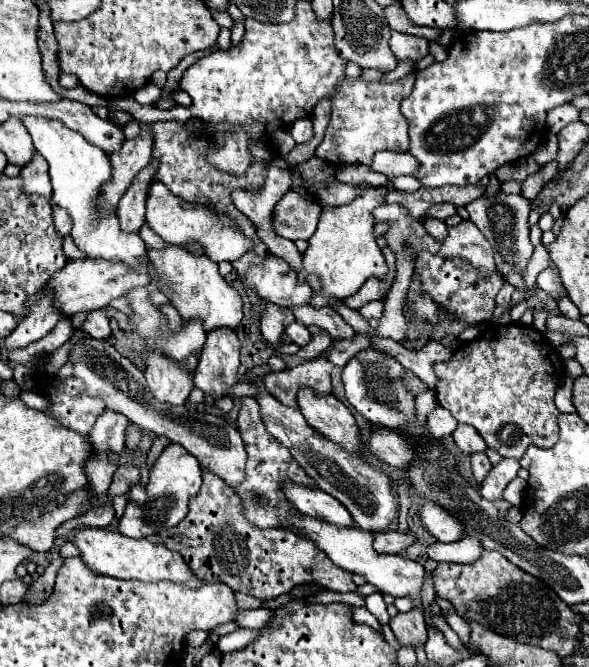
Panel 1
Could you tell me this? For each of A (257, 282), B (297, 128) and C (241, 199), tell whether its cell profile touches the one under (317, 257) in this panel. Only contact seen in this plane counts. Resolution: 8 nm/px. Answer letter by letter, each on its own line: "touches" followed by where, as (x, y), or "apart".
A: touches (298, 280)
B: apart
C: touches (301, 264)

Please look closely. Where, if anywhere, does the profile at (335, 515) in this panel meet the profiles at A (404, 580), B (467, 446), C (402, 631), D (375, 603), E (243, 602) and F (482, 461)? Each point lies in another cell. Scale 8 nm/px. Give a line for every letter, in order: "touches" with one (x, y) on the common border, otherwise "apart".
A: touches (326, 522)
B: apart
C: apart
D: apart
E: apart
F: apart

